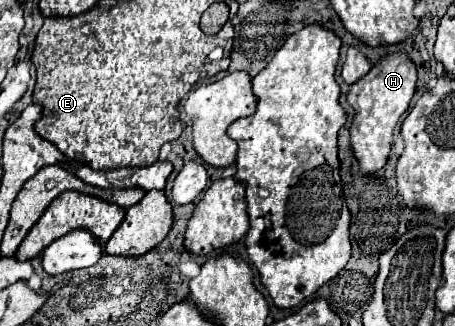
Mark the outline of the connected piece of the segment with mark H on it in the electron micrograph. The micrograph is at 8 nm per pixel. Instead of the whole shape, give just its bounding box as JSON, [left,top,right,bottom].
[347,52,417,176]

